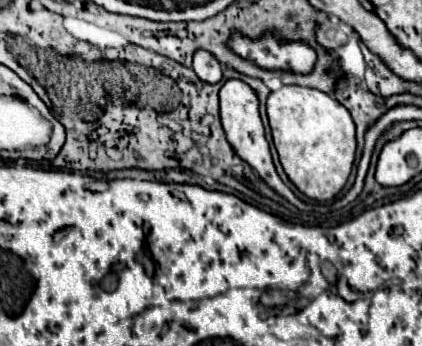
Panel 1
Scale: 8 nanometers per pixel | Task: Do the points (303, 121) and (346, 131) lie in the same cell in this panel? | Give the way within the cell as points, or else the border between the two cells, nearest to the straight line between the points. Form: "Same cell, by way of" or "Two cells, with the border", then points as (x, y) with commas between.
Same cell, by way of (347, 130)

